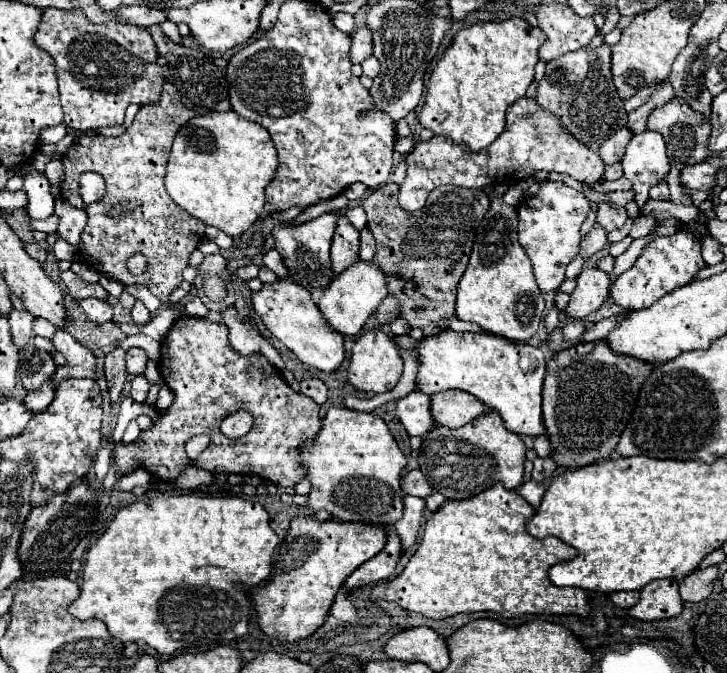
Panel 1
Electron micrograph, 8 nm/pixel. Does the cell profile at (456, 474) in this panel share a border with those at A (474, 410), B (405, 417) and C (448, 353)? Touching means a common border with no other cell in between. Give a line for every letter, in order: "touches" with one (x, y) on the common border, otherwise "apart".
A: touches (464, 424)
B: touches (428, 430)
C: touches (503, 423)

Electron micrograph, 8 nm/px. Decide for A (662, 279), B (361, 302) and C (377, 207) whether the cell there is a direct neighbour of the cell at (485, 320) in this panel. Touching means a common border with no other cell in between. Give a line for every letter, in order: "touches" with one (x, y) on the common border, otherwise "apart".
A: apart
B: apart
C: touches (463, 273)

